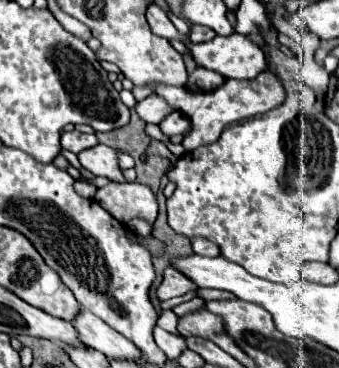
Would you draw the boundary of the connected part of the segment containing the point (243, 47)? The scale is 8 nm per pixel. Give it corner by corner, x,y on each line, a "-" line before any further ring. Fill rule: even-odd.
232,33
228,37
216,35
212,41
192,43
190,51
200,67
216,71
224,77
252,79
266,69
260,47
248,35
240,33

